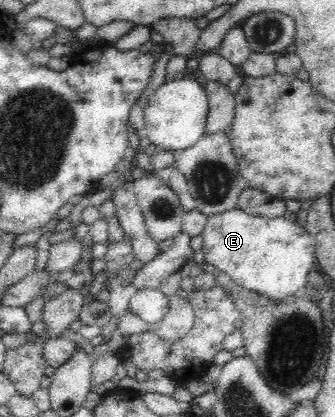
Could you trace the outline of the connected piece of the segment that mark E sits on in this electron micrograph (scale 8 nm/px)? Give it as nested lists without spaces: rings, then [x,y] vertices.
[[[236,207],[224,213],[208,216],[204,229],[202,229],[202,251],[204,263],[216,266],[216,271],[225,273],[233,282],[244,287],[245,290],[264,295],[272,300],[296,297],[307,285],[310,270],[315,263],[315,241],[305,227],[298,222],[290,222],[280,217],[262,217],[250,215]]]

